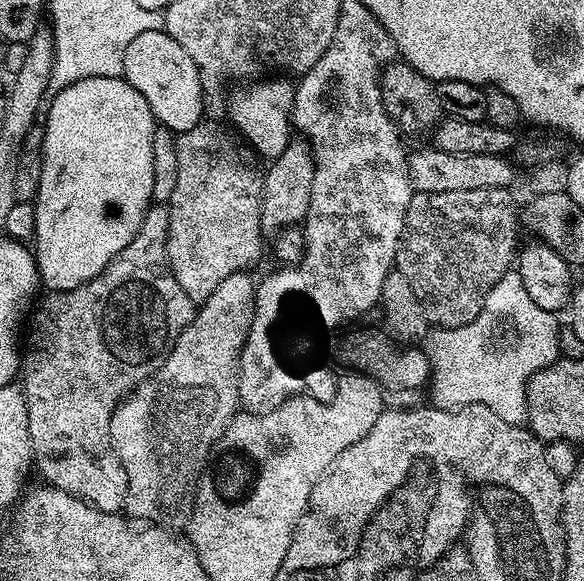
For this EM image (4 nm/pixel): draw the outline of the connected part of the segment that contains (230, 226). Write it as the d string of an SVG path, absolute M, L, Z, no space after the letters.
M204 118L192 130L176 136L178 182L167 202L170 214L168 265L174 278L178 278L178 286L182 286L188 297L197 302L210 298L210 294L214 294L214 290L230 278L230 274L251 269L251 264L259 258L266 243L260 221L265 174L261 157L256 155L241 133L224 124Z

